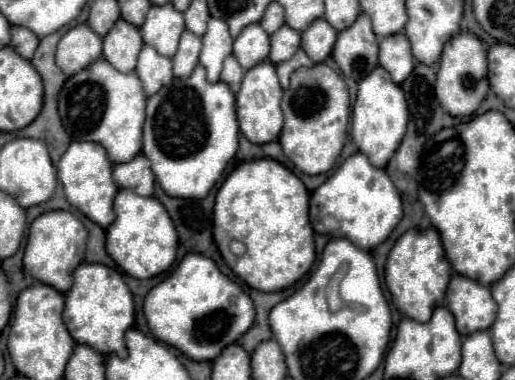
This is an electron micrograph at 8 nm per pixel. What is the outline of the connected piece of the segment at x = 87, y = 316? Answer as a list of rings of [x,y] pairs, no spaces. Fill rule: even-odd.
[[[80,263],[74,269],[74,285],[66,293],[62,319],[76,343],[90,345],[102,355],[116,353],[118,357],[126,357],[124,333],[134,323],[132,293],[116,269],[102,263]]]

